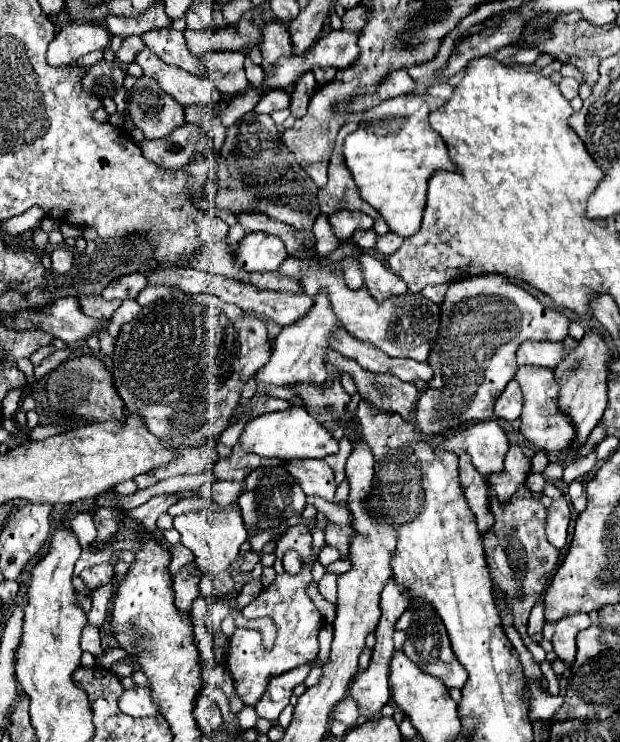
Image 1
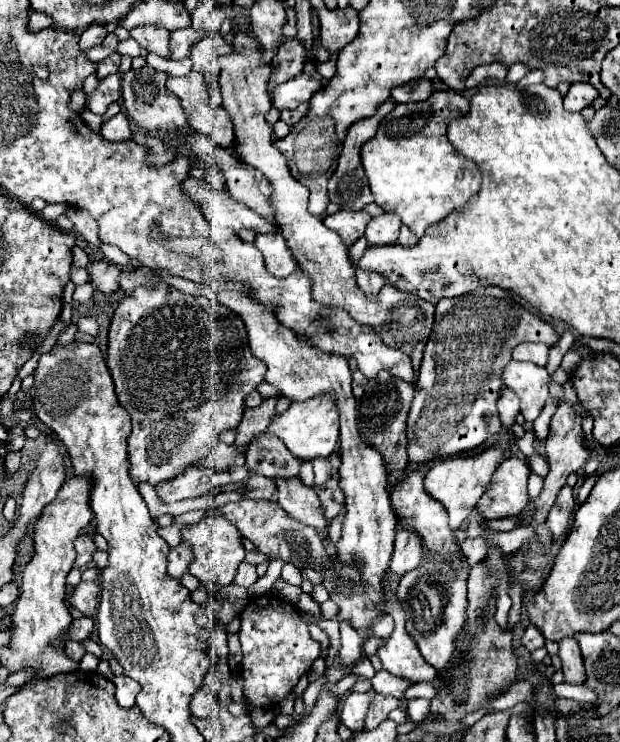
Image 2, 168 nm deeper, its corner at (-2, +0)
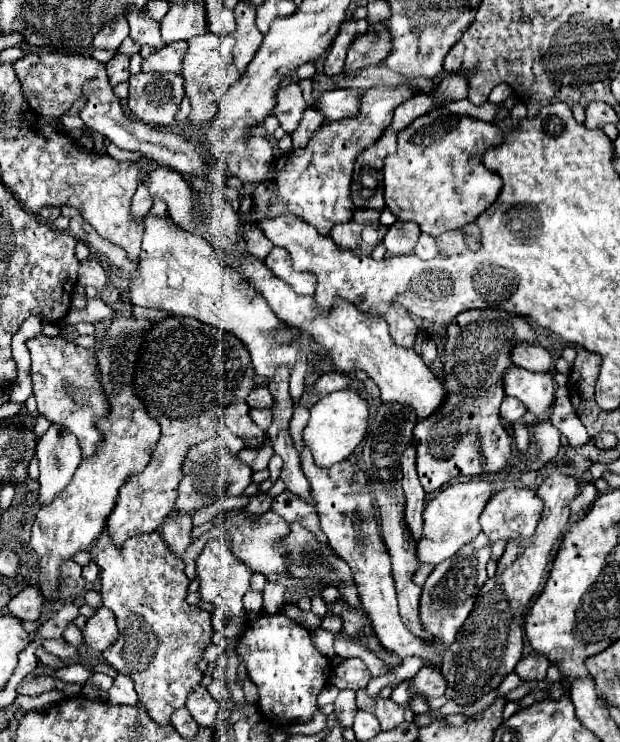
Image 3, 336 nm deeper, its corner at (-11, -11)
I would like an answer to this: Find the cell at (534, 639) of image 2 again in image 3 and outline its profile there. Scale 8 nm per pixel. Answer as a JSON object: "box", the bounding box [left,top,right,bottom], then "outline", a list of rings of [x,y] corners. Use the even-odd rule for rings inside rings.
{"box":[515,654,549,682],"outline":[[[529,654],[523,660],[519,660],[515,672],[519,674],[519,678],[523,682],[533,682],[533,680],[543,680],[545,674],[547,674],[547,668],[549,668],[549,662],[547,660]]]}

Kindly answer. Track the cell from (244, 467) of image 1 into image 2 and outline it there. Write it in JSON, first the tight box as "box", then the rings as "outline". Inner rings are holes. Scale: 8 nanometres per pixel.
{"box":[236,397,276,455],"outline":[[[276,397],[264,399],[264,403],[260,407],[254,407],[254,409],[246,407],[244,417],[242,417],[242,421],[240,421],[238,429],[236,429],[238,431],[238,435],[236,435],[236,447],[238,447],[238,451],[242,455],[246,453],[250,441],[266,431],[268,421],[274,415],[274,407],[276,407]]]}

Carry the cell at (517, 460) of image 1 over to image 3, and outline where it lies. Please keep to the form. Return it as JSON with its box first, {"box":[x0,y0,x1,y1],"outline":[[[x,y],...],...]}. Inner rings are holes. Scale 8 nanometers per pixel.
{"box":[481,486,543,542],"outline":[[[511,486],[511,488],[497,492],[495,496],[491,496],[491,500],[487,502],[487,508],[481,514],[481,530],[485,532],[489,542],[517,540],[517,538],[527,540],[533,536],[533,532],[537,528],[541,510],[543,510],[543,502],[537,498],[537,494],[533,490]]]}

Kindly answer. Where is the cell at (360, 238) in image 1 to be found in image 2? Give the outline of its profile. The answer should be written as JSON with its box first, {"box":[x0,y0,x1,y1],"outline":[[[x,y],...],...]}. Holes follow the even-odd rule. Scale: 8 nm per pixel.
{"box":[364,213,402,247],"outline":[[[384,213],[368,223],[364,235],[368,239],[368,245],[372,245],[372,247],[390,245],[390,243],[396,243],[400,227],[402,227],[402,223],[394,213]]]}

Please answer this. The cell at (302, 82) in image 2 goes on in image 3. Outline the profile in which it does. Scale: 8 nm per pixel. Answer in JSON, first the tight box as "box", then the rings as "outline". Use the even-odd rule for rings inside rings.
{"box":[313,90,359,120],"outline":[[[331,90],[323,92],[313,108],[321,112],[327,120],[343,120],[347,116],[359,114],[359,90]]]}

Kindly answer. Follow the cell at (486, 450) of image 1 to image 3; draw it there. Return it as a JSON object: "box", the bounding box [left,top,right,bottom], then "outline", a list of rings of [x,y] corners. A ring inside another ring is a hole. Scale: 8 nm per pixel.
{"box":[417,480,493,564],"outline":[[[471,480],[471,482],[459,482],[449,484],[437,492],[437,496],[427,504],[423,512],[423,540],[417,544],[417,560],[419,564],[439,564],[447,558],[451,558],[461,546],[475,540],[475,536],[481,532],[479,528],[479,516],[491,498],[493,484],[483,480]]]}

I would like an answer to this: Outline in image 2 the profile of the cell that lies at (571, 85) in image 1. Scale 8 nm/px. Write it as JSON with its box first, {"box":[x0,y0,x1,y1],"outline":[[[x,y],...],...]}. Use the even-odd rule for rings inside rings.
{"box":[564,83,598,111],"outline":[[[574,83],[568,89],[568,95],[564,97],[564,109],[568,111],[580,111],[588,107],[598,97],[598,91],[590,83]]]}

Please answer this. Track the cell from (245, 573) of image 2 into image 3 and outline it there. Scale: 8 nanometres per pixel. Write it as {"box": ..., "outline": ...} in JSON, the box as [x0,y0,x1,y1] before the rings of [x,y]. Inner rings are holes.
{"box":[243,590,263,614],"outline":[[[249,590],[249,592],[245,594],[243,602],[245,602],[245,610],[247,610],[247,612],[255,612],[255,614],[261,614],[261,612],[263,612],[263,596],[261,596],[259,592]]]}

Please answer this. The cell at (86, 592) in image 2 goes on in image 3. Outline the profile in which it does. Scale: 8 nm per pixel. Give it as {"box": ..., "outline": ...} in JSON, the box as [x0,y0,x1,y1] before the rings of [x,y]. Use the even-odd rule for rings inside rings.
{"box":[82,606,119,652],"outline":[[[105,606],[95,610],[93,618],[87,620],[87,626],[82,630],[85,643],[94,650],[103,652],[111,644],[115,644],[119,632],[115,624],[115,614]]]}

